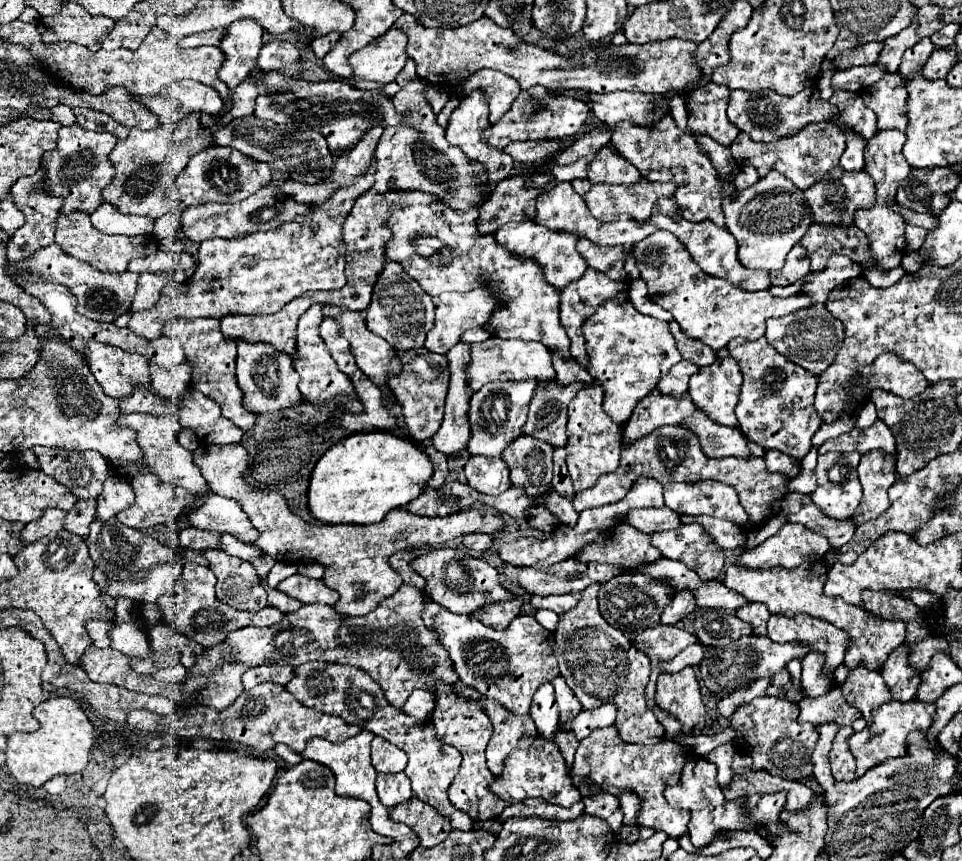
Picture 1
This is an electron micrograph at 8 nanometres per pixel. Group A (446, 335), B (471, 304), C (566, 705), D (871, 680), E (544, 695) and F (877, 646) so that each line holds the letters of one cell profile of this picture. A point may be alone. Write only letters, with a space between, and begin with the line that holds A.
A B
C
D
E
F

